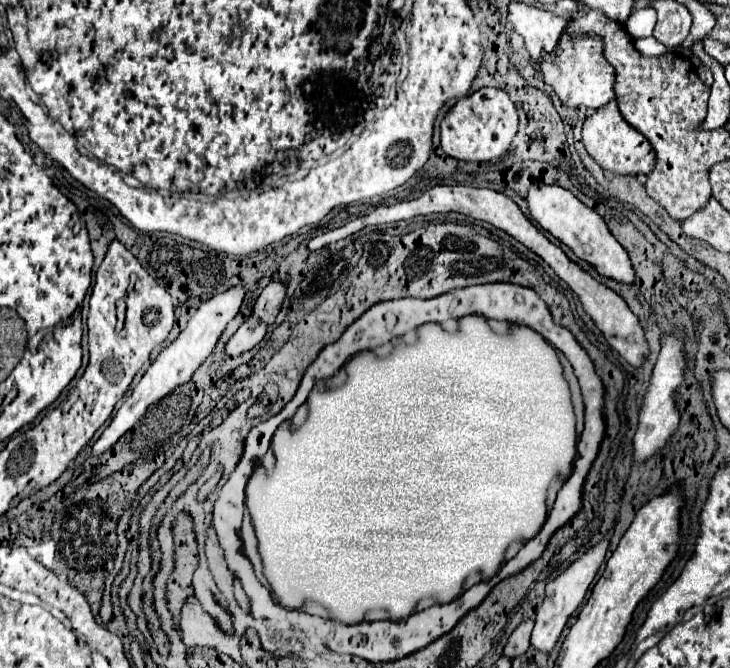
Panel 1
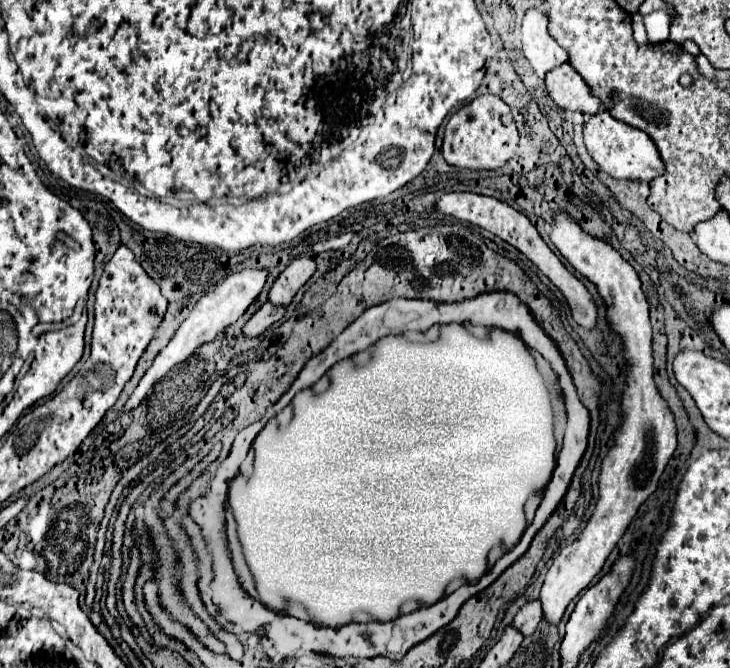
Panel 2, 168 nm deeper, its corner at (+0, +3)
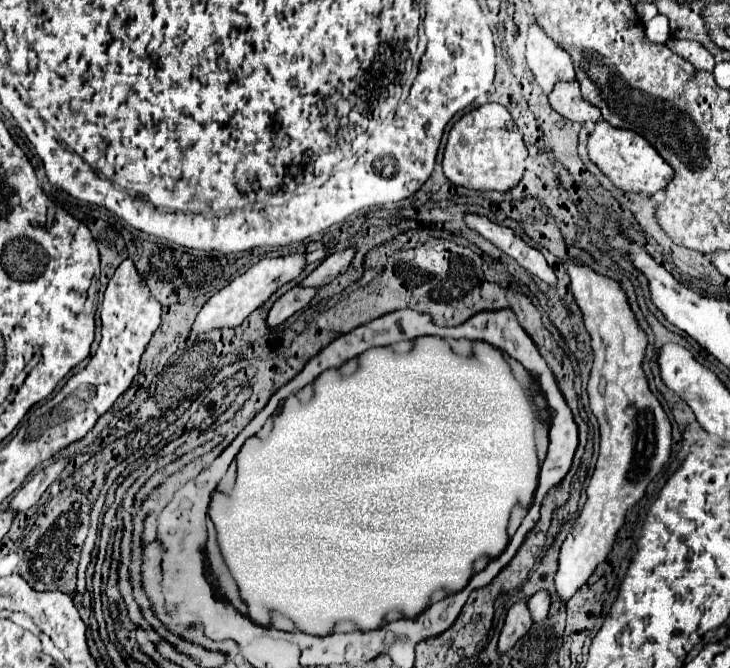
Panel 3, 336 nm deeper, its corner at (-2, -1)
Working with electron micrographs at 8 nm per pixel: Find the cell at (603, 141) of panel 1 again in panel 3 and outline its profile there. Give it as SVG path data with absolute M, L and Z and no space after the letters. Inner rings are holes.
M598 121L596 129L588 137L588 155L594 165L622 191L634 191L654 195L664 189L672 179L672 167L658 155L644 137L630 129L616 129L606 121Z

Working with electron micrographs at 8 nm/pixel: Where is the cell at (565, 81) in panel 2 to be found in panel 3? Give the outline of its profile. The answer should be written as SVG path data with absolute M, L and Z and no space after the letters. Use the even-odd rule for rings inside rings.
M560 81L560 83L556 83L552 93L548 95L548 99L550 99L552 109L556 113L560 113L562 117L566 117L566 119L580 121L580 123L600 119L598 107L594 107L594 105L590 105L590 103L586 103L582 99L580 85L576 81Z

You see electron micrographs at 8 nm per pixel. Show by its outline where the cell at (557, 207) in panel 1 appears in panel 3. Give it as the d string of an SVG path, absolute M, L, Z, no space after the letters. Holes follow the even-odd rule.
M566 257L566 271L572 279L570 291L584 313L584 323L592 335L594 365L588 383L590 409L600 425L600 455L586 489L588 499L572 531L562 543L554 587L560 601L568 601L586 585L594 569L606 561L616 543L616 533L626 523L628 509L646 495L650 481L664 469L672 451L672 425L660 401L648 387L642 361L648 335L640 327L628 295L620 281L596 273L590 265Z

